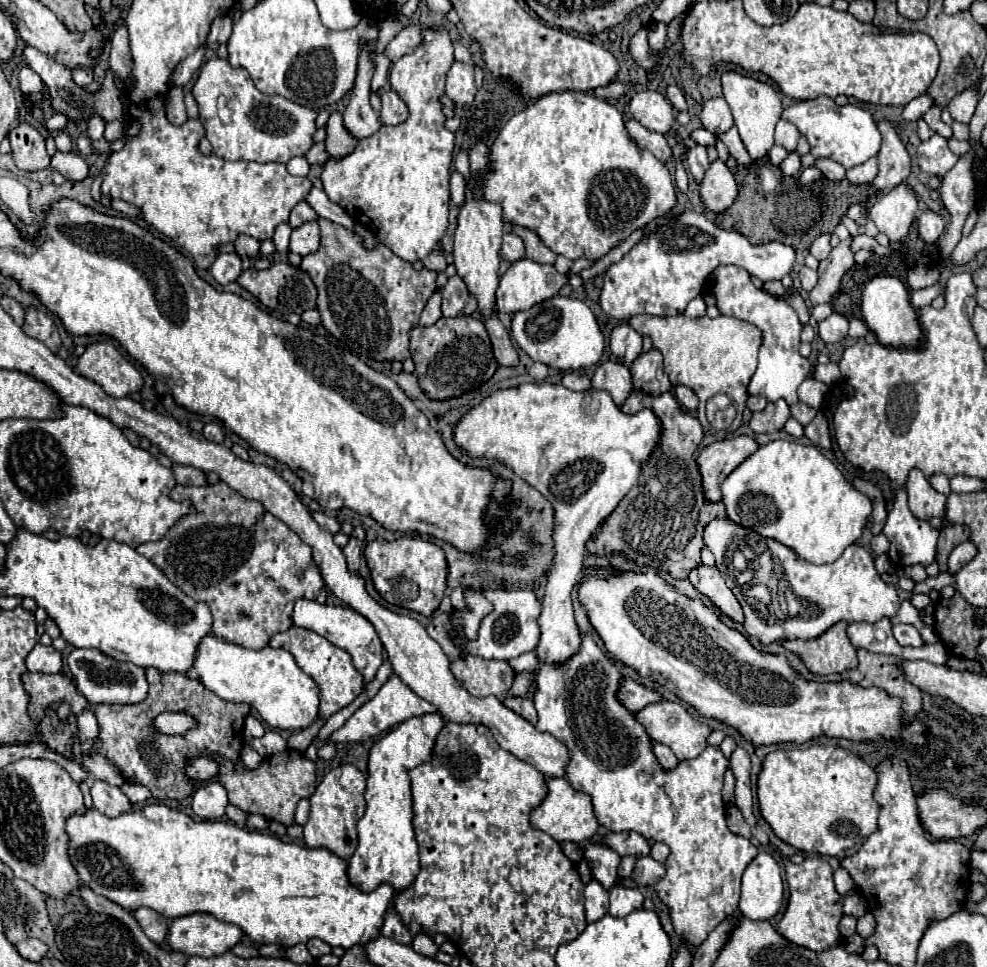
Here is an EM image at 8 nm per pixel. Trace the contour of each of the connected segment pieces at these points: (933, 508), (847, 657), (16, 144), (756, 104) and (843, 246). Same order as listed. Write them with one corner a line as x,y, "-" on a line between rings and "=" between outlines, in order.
913,470
909,474
905,490
909,494
909,508
913,516
929,522
933,528
941,528
947,514
947,496
935,492
919,470
=
837,622
833,628
829,628
829,632
825,632
817,640
785,640
783,648
787,652
797,654
811,674
843,674
847,670
857,668
857,650
849,642
845,628
845,622
=
19,124
9,132
13,160
21,170
43,170
49,168
49,154
45,150
45,138
29,124
=
727,70
721,74
721,88
723,88
723,96
731,108
735,126
739,130
739,136
743,138
743,144
749,156
753,160
767,156
775,140
775,126
781,120
781,112
783,112
783,104
775,88
767,82
759,82
751,76
743,76
733,70
=
851,238
839,242
837,248
831,250
831,254
819,264
819,282
809,292
809,300
813,306
831,302
833,294
839,290
843,274
853,266
853,252
849,250

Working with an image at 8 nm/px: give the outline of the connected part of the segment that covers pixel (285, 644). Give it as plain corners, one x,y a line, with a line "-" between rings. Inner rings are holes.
293,626
293,628
285,630
285,632
279,632
279,634
271,636
269,646
273,646
273,648
285,648
287,652
291,652
291,654
295,656
295,662
299,664
299,668
301,668
303,672
307,672
309,676
313,676
313,680
319,684
319,690
321,690
321,712
319,712
317,724
311,724
307,730
295,732
295,734
287,740
289,748
293,748
293,750
297,750
297,752
305,752
307,746
309,746
309,744
313,742
313,738
317,736
319,728
325,724
325,720
327,720
331,714
335,714
337,710
349,706
349,704
363,692
363,676
361,676
361,672
353,666
351,656
349,656
345,650
341,650
341,648
337,648
337,646
331,646
325,638
321,638
319,634
315,634
315,632
311,632
311,630
305,630
305,628

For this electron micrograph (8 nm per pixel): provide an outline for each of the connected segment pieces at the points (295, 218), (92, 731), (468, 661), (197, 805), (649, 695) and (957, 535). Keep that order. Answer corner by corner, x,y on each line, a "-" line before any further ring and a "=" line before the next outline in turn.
301,202
301,204
297,204
297,206
293,208
291,218
289,218
289,226
291,226
291,228
299,228
301,224
311,222
311,220
317,220
317,218
319,218
319,216
315,214
315,210
313,210
307,202
=
83,710
79,716
77,716
77,724
79,724
79,732
85,736
85,738
95,738
99,734
99,726
97,726
97,718
91,710
=
469,654
465,660
457,658
451,668
471,696
497,696
503,700
515,680
515,670
503,660
485,660
=
205,782
193,794
193,812
203,820
219,820
225,816
227,792
219,782
=
625,678
621,682
621,704
625,704
625,708
629,708
631,712
639,712
643,710
647,704
655,704
661,702
663,696
631,678
=
947,524
941,528
939,534
939,544
937,544
937,562
939,562
939,570
947,572
947,558
951,554
951,550
961,544
967,542
971,536
967,526
959,526
959,524

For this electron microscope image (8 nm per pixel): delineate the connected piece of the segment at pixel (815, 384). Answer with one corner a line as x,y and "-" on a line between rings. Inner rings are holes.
805,378
797,390
799,394
799,400
813,406
813,408
821,408
823,404
823,398
825,398
825,392
827,392
827,386
815,378

